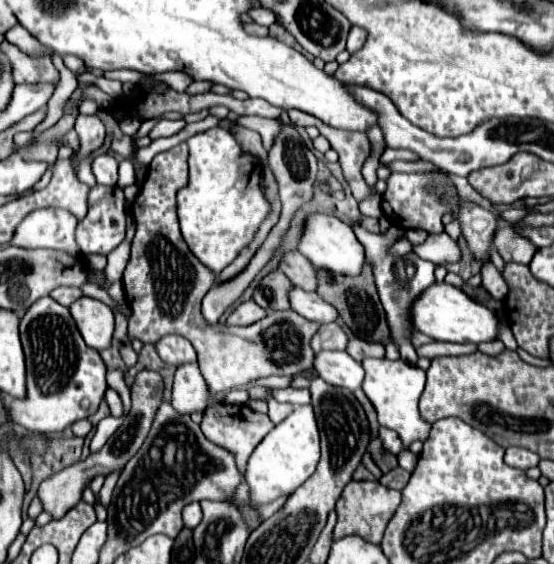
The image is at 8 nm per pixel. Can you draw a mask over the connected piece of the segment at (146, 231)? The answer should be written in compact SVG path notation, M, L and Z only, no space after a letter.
M179 144L167 152L161 152L153 158L153 162L147 168L145 182L141 184L141 190L133 202L133 216L137 222L137 232L131 244L131 258L127 262L127 268L123 272L123 288L125 288L125 300L131 306L133 314L129 320L129 338L139 338L141 342L155 344L165 334L179 334L187 338L195 352L197 362L201 368L203 378L209 386L209 406L217 404L217 394L235 390L239 386L249 384L251 380L265 378L265 376L293 376L301 370L307 370L313 366L313 350L309 346L311 336L317 332L319 324L313 324L299 316L297 312L269 312L263 320L251 324L251 326L227 326L223 322L207 324L207 320L201 314L201 300L205 292L215 284L215 274L207 270L187 248L177 222L177 206L175 206L175 194L179 188L187 186L187 144Z

